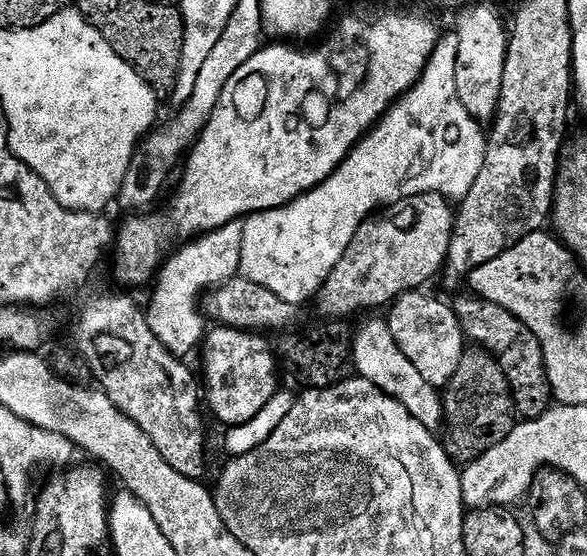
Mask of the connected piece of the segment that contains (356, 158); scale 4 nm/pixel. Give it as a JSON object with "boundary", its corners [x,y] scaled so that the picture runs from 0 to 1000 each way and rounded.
{"boundary":[[[753,65],[717,131],[717,144],[656,201],[654,210],[617,246],[588,291],[552,329],[506,354],[492,369],[416,392],[409,496],[455,516],[455,523],[467,522],[468,531],[489,545],[518,550],[518,541],[532,534],[535,540],[545,529],[571,473],[584,466],[584,451],[591,451],[598,430],[605,430],[605,415],[612,415],[615,403],[644,379],[716,347],[744,347],[767,358],[787,358],[797,351],[826,291],[830,246],[823,232],[819,239],[816,218],[790,196],[779,176],[777,106],[777,65]]]}

